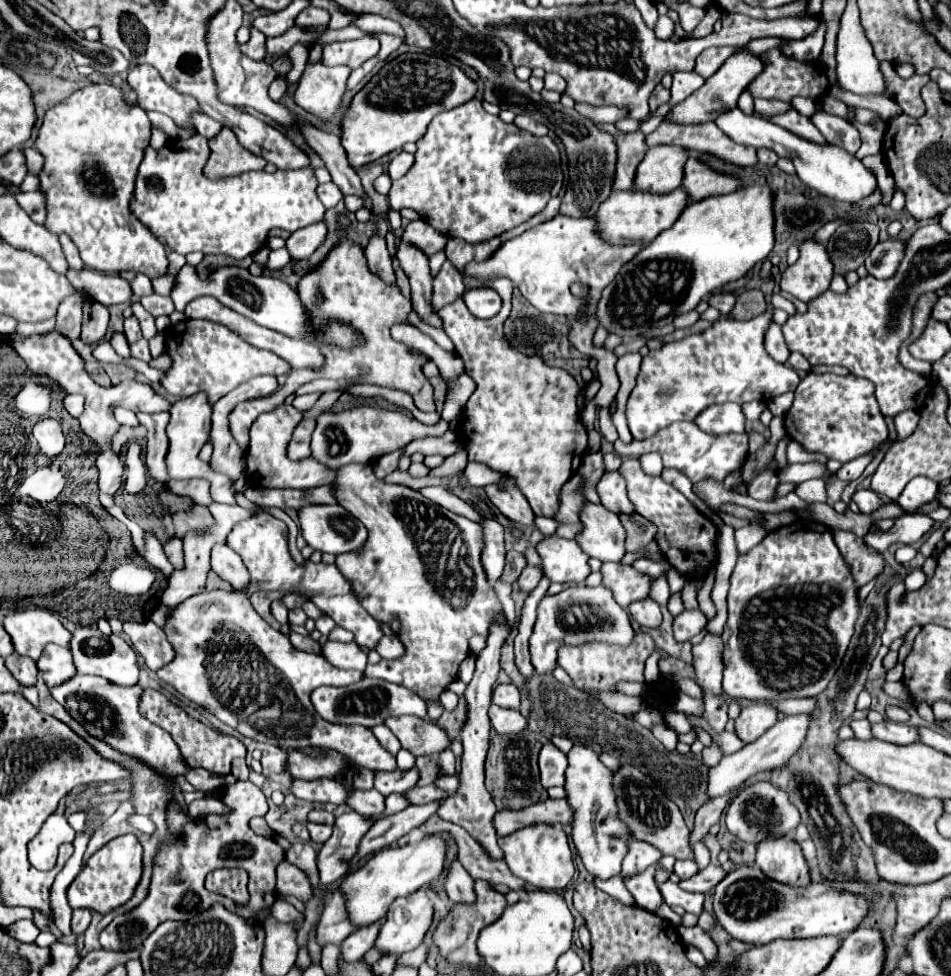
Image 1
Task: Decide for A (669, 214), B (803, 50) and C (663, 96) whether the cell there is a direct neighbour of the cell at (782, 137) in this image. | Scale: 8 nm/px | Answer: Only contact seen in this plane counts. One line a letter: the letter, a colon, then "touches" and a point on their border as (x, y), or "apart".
A: apart
B: apart
C: apart

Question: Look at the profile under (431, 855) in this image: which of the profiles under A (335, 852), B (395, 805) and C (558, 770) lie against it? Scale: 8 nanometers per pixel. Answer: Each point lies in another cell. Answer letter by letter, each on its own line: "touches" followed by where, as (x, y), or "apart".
A: touches (346, 874)
B: apart
C: apart

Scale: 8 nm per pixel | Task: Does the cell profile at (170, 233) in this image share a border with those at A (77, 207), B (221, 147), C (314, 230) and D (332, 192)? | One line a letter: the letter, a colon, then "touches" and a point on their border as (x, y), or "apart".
A: touches (132, 198)
B: touches (224, 176)
C: touches (306, 226)
D: touches (318, 197)

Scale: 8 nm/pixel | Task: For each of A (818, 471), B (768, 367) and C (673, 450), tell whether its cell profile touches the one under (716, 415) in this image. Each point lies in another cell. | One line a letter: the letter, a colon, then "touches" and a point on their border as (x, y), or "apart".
A: apart
B: touches (717, 404)
C: touches (715, 434)

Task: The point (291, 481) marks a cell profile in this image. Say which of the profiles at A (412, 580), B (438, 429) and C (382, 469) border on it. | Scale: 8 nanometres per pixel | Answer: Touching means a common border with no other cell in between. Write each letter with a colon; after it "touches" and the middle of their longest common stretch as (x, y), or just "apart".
A: touches (333, 476)
B: touches (321, 463)
C: apart

